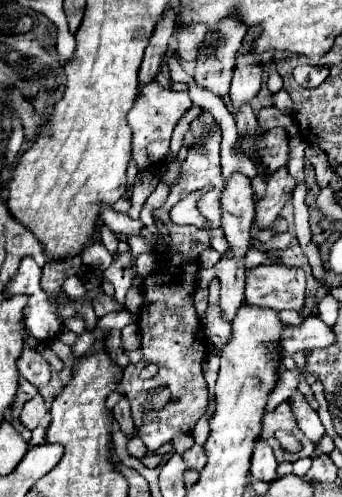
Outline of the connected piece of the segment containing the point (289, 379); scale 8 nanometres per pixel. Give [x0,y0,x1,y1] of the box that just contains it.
[266,371,298,413]

